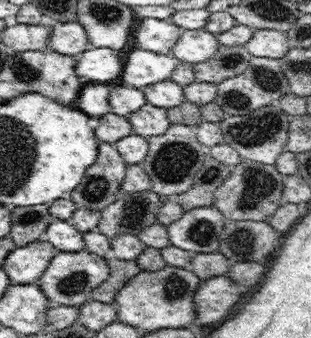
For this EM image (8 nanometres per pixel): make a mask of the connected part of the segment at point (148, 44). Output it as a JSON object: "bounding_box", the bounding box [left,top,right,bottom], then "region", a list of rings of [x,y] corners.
{"bounding_box":[135,17,184,54],"region":[[[153,17],[143,18],[135,33],[136,48],[169,54],[184,30],[175,25],[172,17],[163,20]]]}

